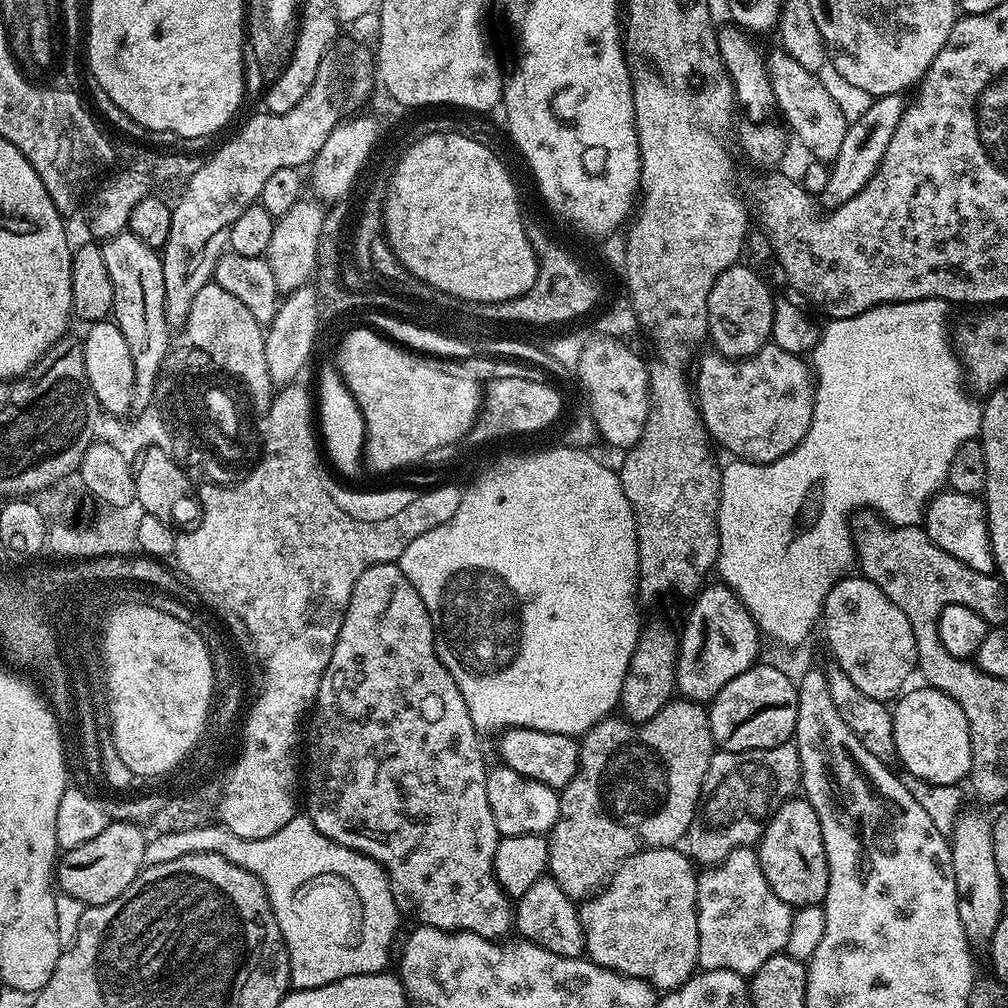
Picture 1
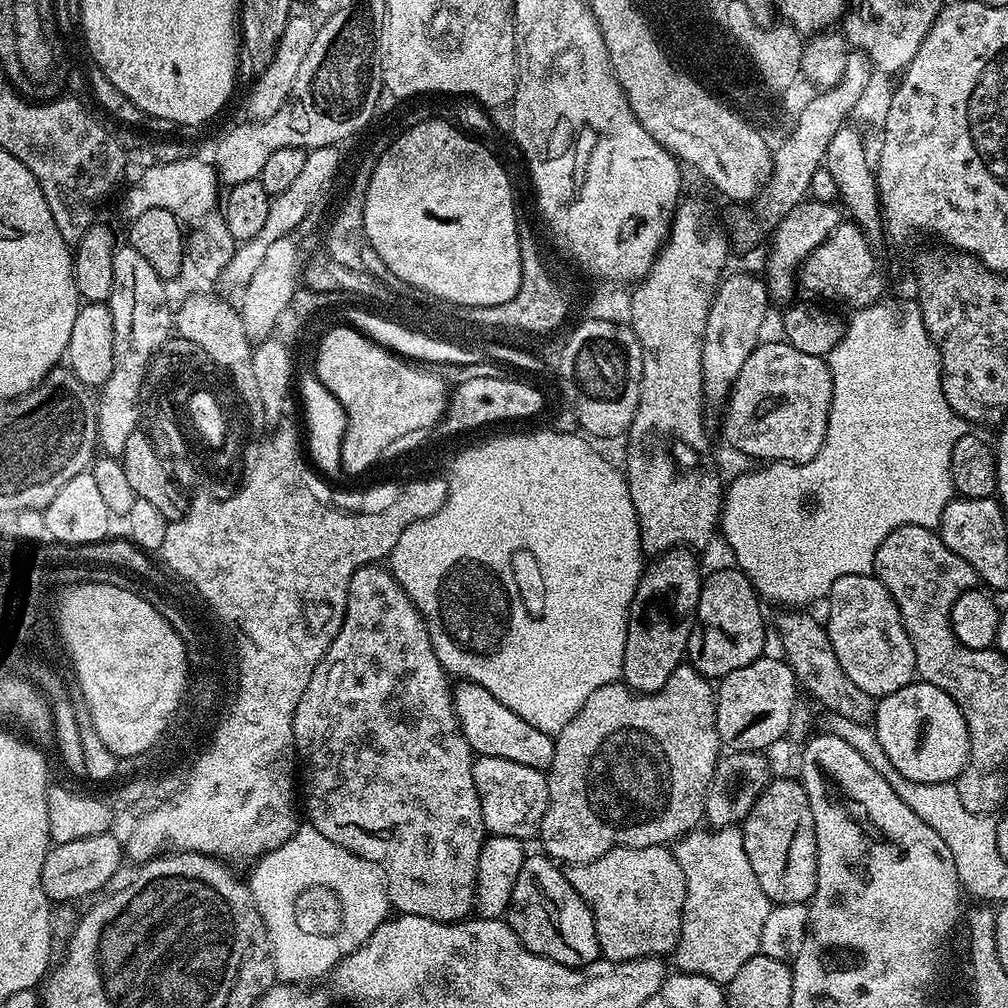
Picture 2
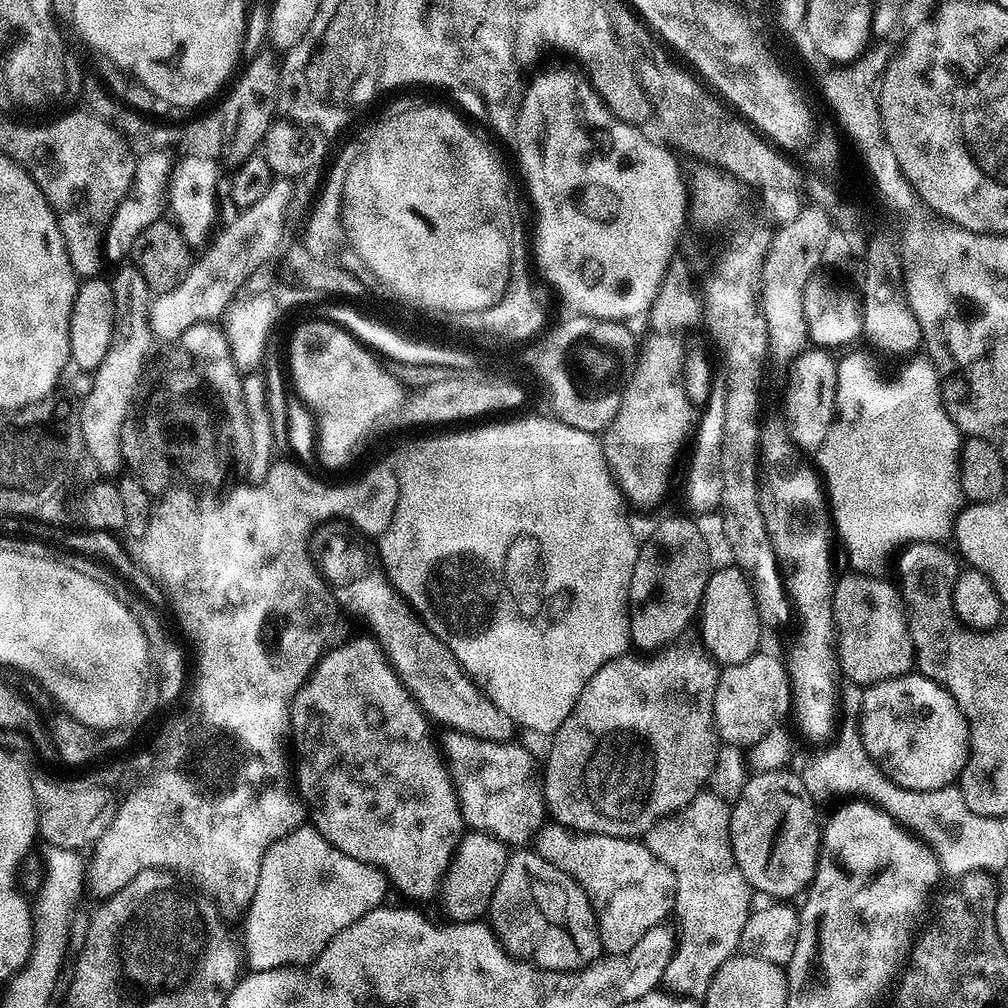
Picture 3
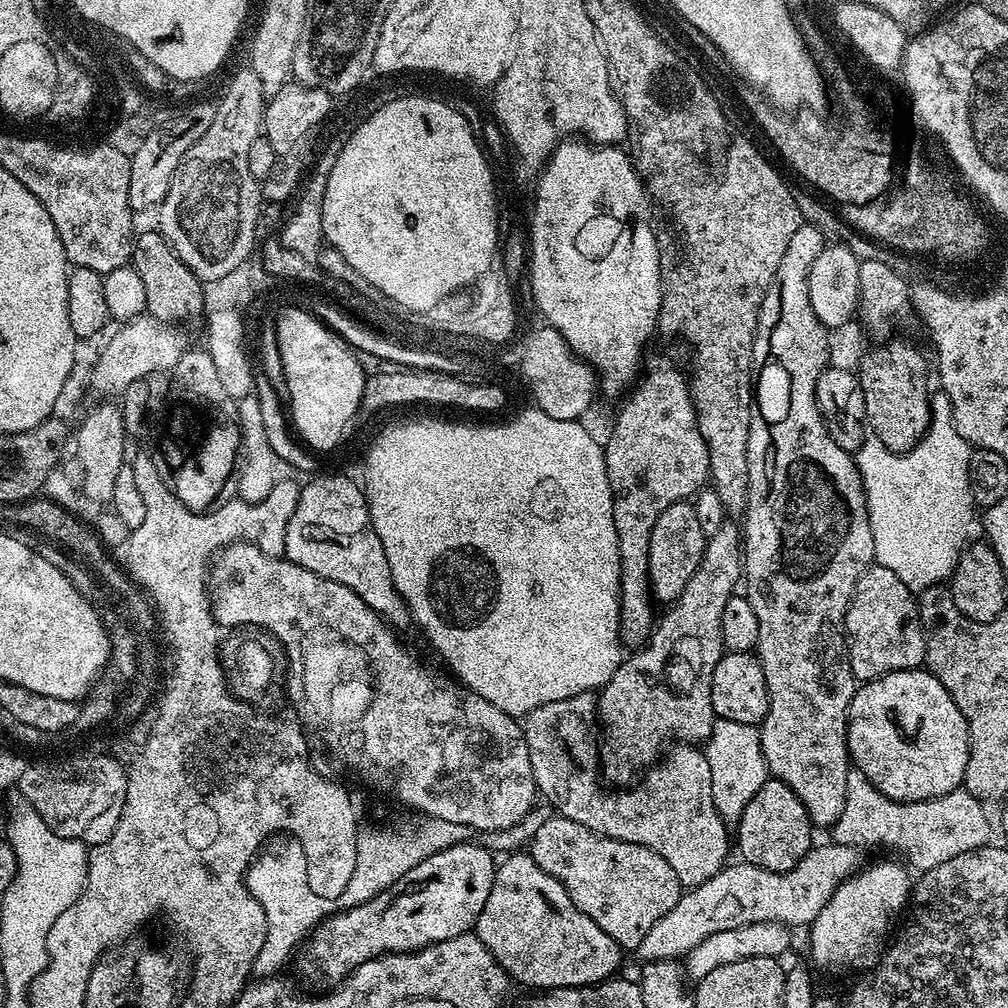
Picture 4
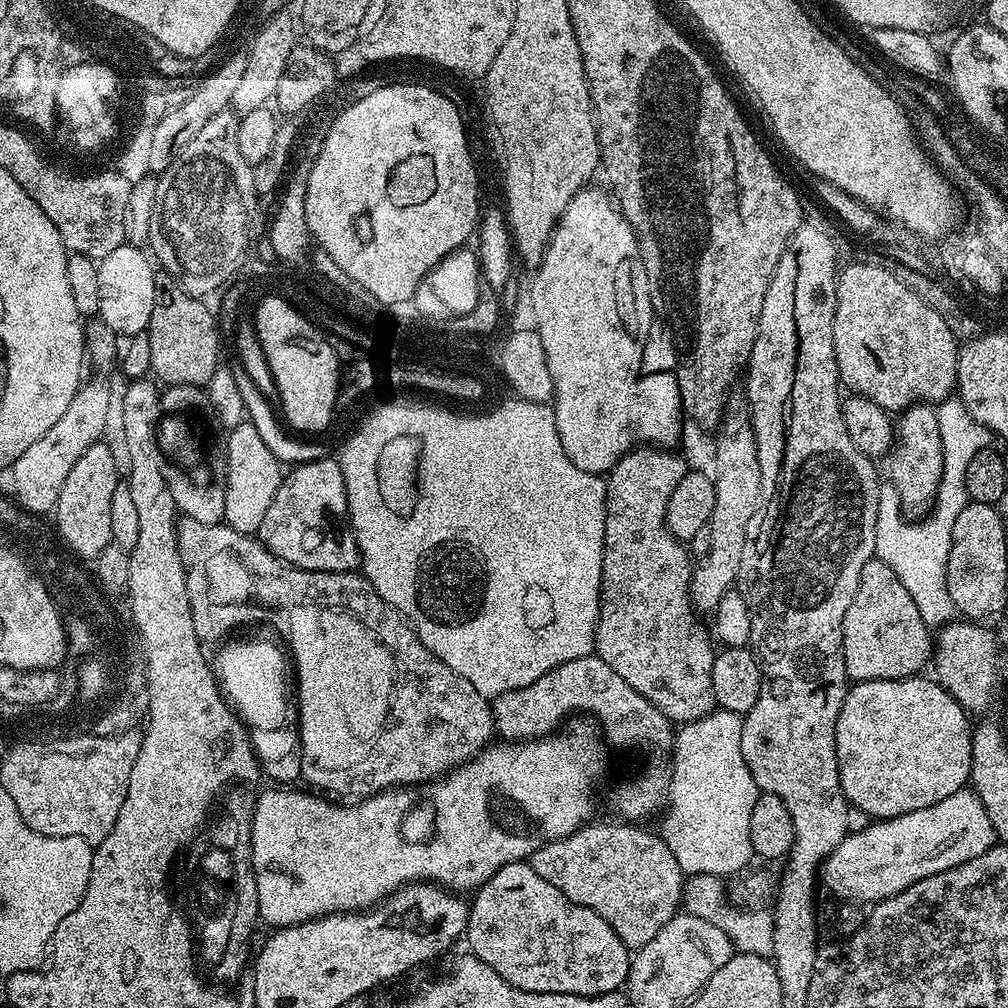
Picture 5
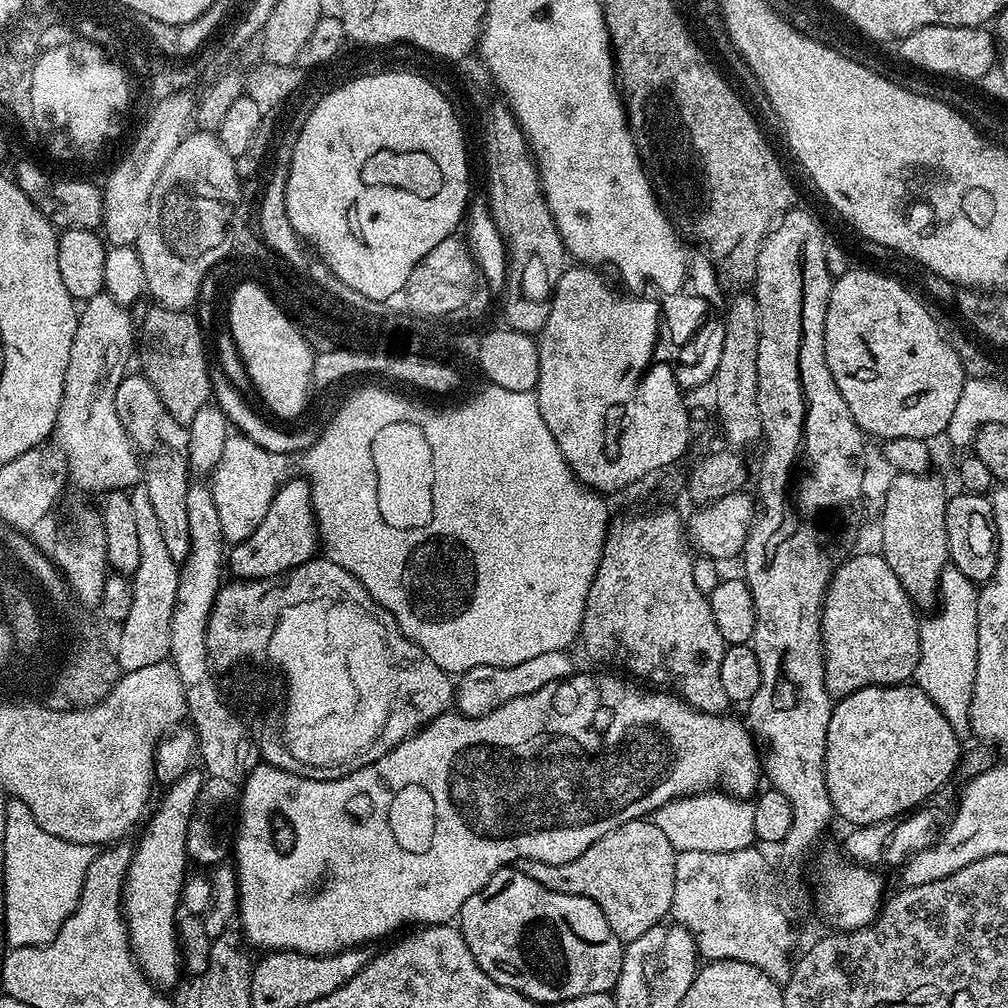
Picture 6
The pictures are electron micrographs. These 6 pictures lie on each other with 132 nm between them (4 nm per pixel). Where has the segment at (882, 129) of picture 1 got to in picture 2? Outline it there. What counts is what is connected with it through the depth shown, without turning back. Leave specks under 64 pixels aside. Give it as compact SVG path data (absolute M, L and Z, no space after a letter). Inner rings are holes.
M805 198L778 222L770 233L772 245L768 248L768 265L762 271L763 279L768 285L768 295L775 303L777 300L781 306L787 305L787 300L798 292L800 265L814 250L818 250L818 246L822 246L822 242L830 238L830 234L834 234L841 222L842 212L835 203L818 202L811 198Z

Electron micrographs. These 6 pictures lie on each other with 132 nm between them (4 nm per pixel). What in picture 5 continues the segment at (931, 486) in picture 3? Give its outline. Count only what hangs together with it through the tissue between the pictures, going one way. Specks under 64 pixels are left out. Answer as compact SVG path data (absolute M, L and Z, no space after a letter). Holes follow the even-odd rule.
M953 394L941 401L938 415L944 447L944 473L930 511L923 518L906 518L898 494L891 483L884 482L880 485L876 523L875 559L886 562L886 566L898 574L898 582L906 586L910 598L914 598L914 606L918 606L918 614L922 614L930 626L943 626L957 615L954 602L946 590L946 562L954 534L954 521L970 503L966 490L966 466L970 466L974 454L989 447L994 440L988 428L969 414L959 395Z

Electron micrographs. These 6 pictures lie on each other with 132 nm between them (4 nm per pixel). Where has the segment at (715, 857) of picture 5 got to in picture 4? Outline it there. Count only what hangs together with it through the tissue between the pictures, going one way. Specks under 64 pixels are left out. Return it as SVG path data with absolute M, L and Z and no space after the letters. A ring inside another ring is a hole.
M718 718L712 724L711 734L705 741L704 753L711 766L711 794L715 808L725 821L735 822L770 776L761 750L759 727Z

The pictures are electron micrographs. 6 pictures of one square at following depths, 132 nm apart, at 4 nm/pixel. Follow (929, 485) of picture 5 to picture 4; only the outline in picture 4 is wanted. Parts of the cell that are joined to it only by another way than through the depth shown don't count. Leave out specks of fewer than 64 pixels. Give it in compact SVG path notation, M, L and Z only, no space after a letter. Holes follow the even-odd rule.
M888 338L883 342L877 343L880 344L877 348L869 347L867 351L865 351L864 355L861 358L860 366L858 369L858 396L862 401L864 400L864 416L868 419L867 427L871 429L873 428L875 439L878 439L882 442L884 446L886 446L892 452L908 452L911 448L920 441L926 433L928 433L928 427L930 426L930 422L932 421L932 405L930 403L930 387L928 388L928 368L930 372L930 360L924 357L924 352L919 348L916 344L911 344L908 340L896 340L897 338Z

